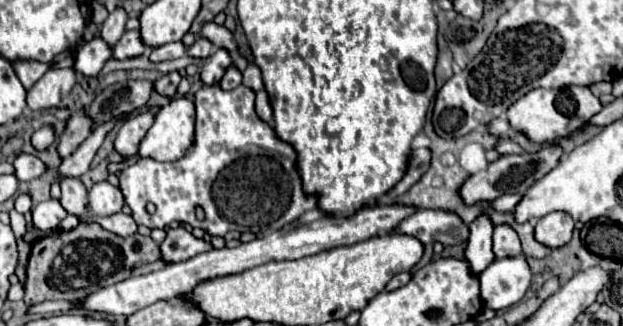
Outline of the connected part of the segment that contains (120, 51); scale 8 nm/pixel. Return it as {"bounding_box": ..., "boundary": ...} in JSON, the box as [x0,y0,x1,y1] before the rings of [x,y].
{"bounding_box":[114,31,146,59],"boundary":[[[126,31],[122,35],[122,39],[114,45],[114,57],[116,59],[132,59],[132,57],[138,57],[146,51],[146,45],[140,37],[138,31]]]}

